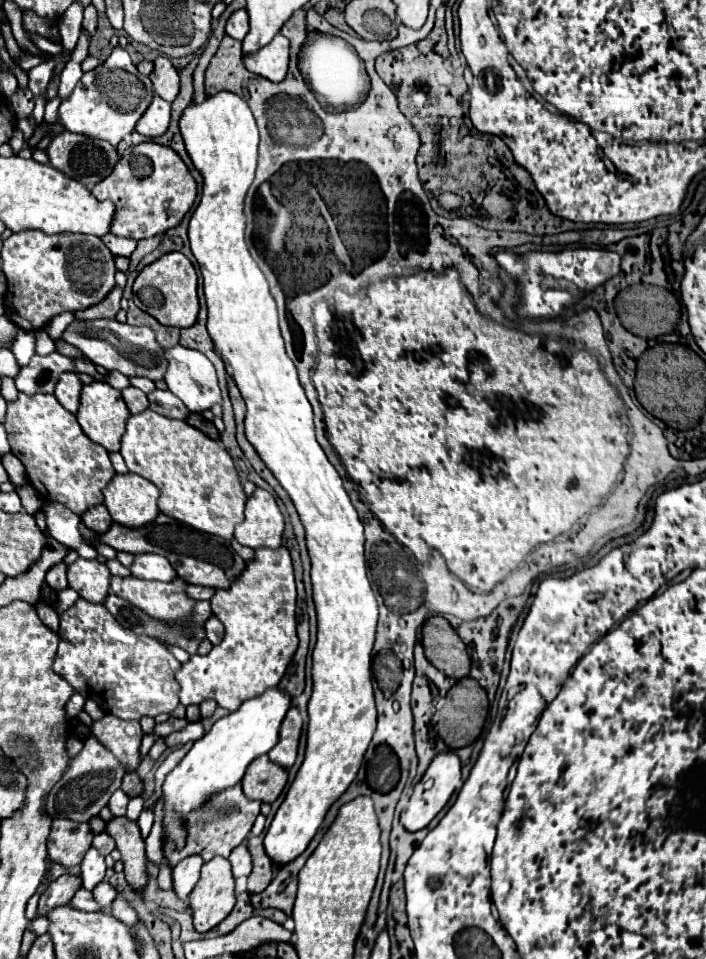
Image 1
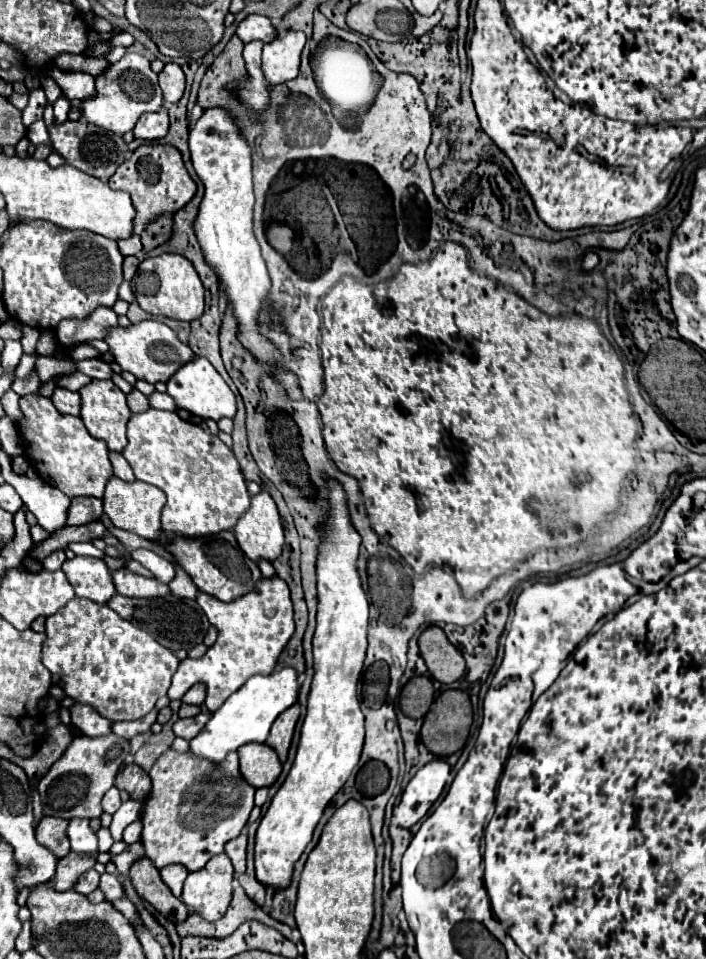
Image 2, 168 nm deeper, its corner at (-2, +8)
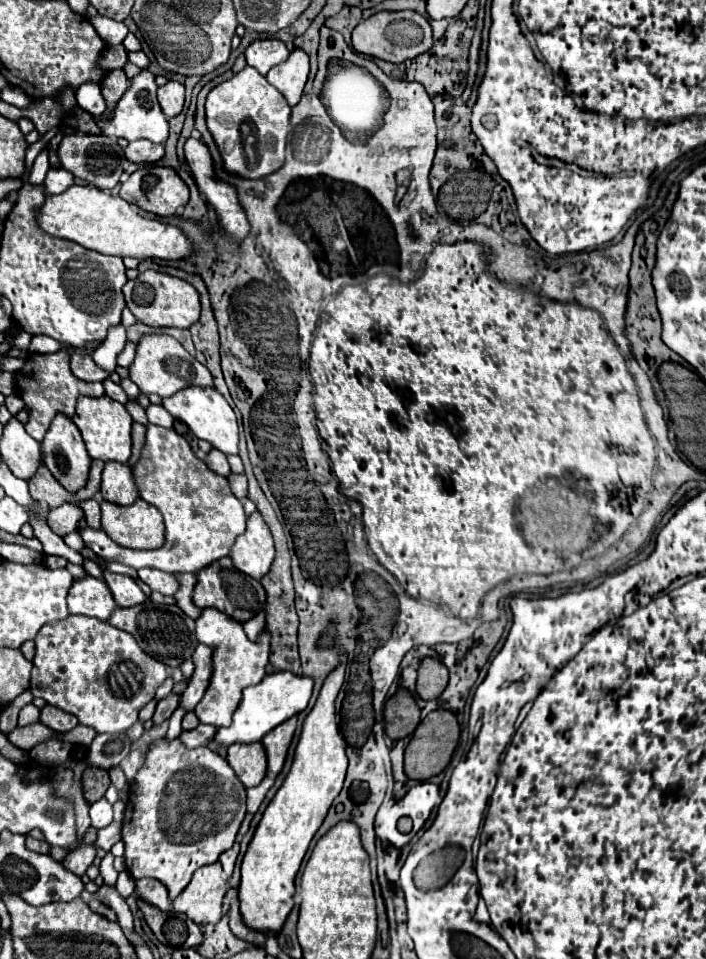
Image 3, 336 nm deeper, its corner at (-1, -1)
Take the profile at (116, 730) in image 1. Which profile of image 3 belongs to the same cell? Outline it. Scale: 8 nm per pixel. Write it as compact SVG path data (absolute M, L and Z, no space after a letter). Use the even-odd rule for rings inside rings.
M43 707L41 709L41 723L45 723L47 727L51 727L53 731L59 731L59 733L67 733L71 729L75 729L79 725L79 719L71 713L65 713L57 707Z

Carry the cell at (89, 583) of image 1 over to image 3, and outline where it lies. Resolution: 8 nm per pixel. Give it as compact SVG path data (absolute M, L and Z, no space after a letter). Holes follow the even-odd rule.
M91 575L73 581L73 587L69 589L67 595L67 603L69 613L89 615L97 619L109 619L109 615L117 607L107 583Z

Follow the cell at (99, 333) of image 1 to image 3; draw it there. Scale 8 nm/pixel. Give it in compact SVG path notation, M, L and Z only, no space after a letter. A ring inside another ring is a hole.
M155 333L143 335L141 341L137 343L137 355L129 367L129 377L141 389L141 393L145 395L157 393L159 397L169 397L191 385L199 387L213 385L213 377L207 371L207 367L201 365L195 357L191 357L177 339L173 339L171 335L155 335Z

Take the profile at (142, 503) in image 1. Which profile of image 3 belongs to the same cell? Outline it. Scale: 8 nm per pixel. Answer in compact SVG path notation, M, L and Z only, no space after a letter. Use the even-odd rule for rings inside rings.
M141 497L133 503L133 505L117 505L111 501L101 501L101 525L103 531L119 545L129 547L129 549L157 549L163 545L165 535L163 535L163 517L157 511L157 507L153 507L151 503L143 501Z

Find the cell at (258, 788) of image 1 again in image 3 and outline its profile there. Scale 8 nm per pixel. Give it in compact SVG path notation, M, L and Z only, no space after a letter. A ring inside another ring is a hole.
M235 743L227 751L227 759L245 787L257 787L267 775L267 755L261 743L253 743L253 747Z

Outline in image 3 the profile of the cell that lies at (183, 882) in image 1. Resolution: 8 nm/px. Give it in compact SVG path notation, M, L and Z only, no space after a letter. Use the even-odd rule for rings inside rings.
M139 879L137 887L135 887L135 897L141 897L141 899L153 903L155 907L161 907L161 911L169 911L169 907L171 907L167 887L157 879Z

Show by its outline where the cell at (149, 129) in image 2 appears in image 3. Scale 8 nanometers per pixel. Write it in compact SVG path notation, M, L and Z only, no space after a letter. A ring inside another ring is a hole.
M149 139L133 141L125 149L125 157L133 163L153 163L153 161L159 161L163 157L163 153L165 153L165 147L161 143L149 141Z

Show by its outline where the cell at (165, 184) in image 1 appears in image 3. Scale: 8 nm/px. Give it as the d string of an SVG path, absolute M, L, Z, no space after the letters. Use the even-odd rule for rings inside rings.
M145 165L145 167L139 167L135 173L131 173L125 183L121 183L119 197L123 197L131 205L137 205L139 209L149 211L157 217L171 217L171 215L179 215L183 211L183 207L187 205L189 187L177 175L175 169L161 167L161 165Z

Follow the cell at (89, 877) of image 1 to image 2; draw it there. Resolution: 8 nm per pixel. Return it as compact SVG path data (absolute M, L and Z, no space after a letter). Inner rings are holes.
M70 818L66 836L70 838L70 848L76 854L98 854L98 838L86 818Z

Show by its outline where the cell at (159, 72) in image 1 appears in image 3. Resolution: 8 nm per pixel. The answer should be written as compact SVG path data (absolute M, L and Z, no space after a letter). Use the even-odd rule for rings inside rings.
M169 81L157 91L159 105L167 117L175 117L183 109L183 99L185 99L185 87L179 81Z

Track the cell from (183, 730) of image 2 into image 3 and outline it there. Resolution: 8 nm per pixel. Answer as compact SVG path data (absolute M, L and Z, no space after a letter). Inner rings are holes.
M199 723L199 725L197 725L195 729L191 729L191 731L181 731L179 741L181 741L185 747L189 747L189 749L205 745L205 747L209 747L209 749L213 749L213 751L221 751L221 747L213 747L213 743L209 743L209 739L213 739L213 731L215 731L213 725L203 725L203 723Z

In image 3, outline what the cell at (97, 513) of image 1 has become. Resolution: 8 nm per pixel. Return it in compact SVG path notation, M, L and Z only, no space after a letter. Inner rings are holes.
M65 503L57 509L51 509L51 515L49 515L49 527L59 535L59 537L65 537L73 531L79 529L79 521L85 517L83 509L75 503Z

